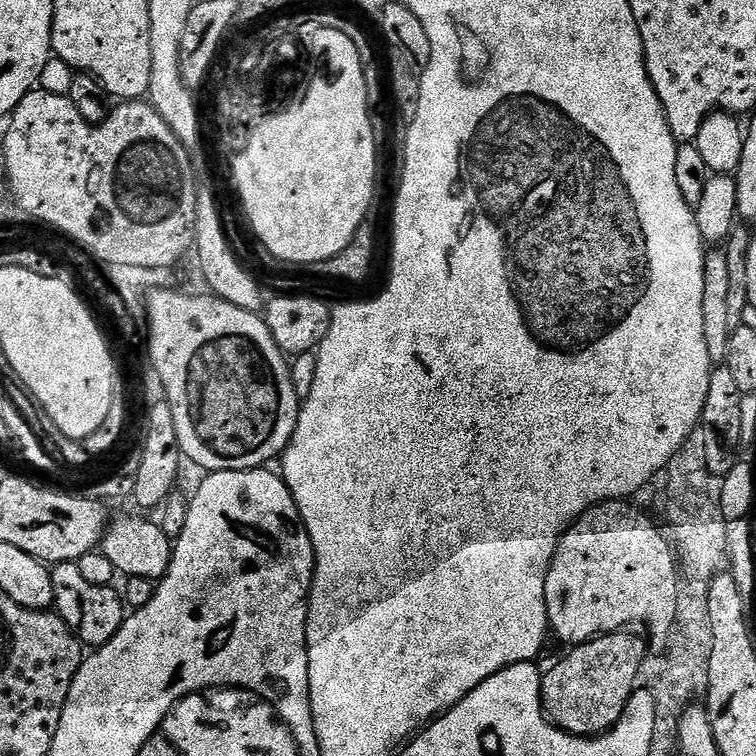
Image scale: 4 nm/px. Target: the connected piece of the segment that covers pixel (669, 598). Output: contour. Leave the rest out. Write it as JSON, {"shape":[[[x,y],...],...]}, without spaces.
{"shape":[[[605,500],[603,504],[595,504],[589,512],[585,512],[567,532],[560,538],[560,544],[556,547],[556,553],[552,564],[548,567],[546,578],[546,610],[552,608],[552,614],[548,617],[548,623],[554,636],[565,640],[566,645],[575,646],[584,644],[597,636],[604,636],[608,633],[631,629],[631,624],[645,624],[648,627],[648,636],[655,643],[655,649],[664,648],[664,639],[668,635],[668,626],[672,623],[673,612],[675,612],[676,595],[675,589],[680,585],[678,577],[678,565],[672,551],[672,545],[668,543],[668,537],[661,529],[656,527],[655,520],[645,514],[639,507],[632,505],[632,502],[623,500]]]}

